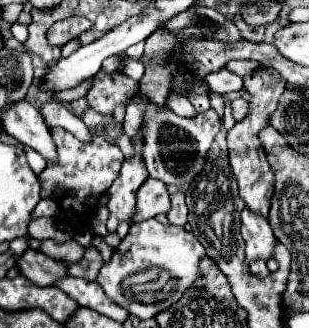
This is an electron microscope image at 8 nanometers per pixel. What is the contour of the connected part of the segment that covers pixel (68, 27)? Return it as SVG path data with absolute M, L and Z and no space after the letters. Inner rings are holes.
M72 16L68 20L60 20L60 22L50 26L48 42L54 44L54 46L64 46L68 40L76 38L78 32L84 32L86 28L90 28L90 20L80 18L80 16Z

